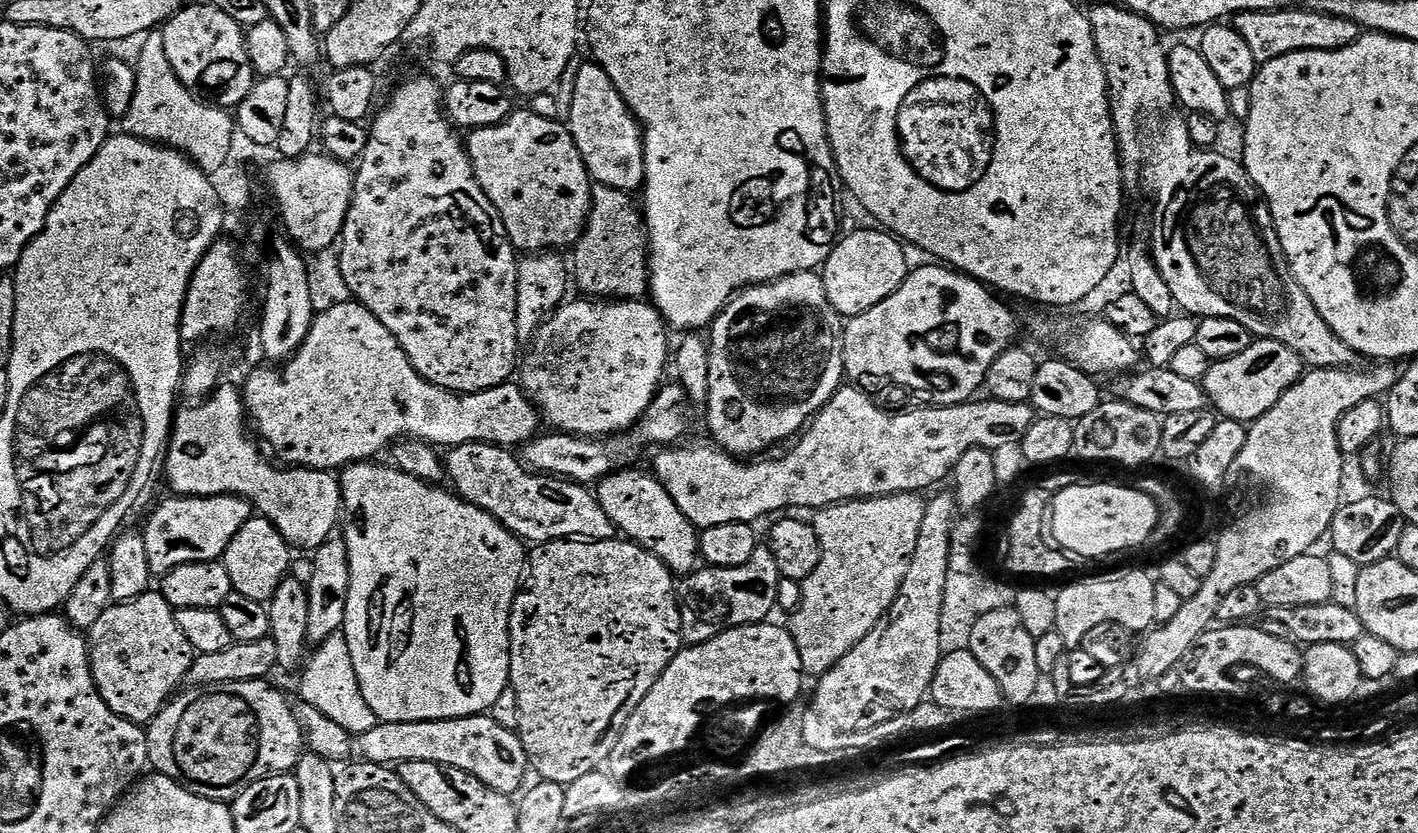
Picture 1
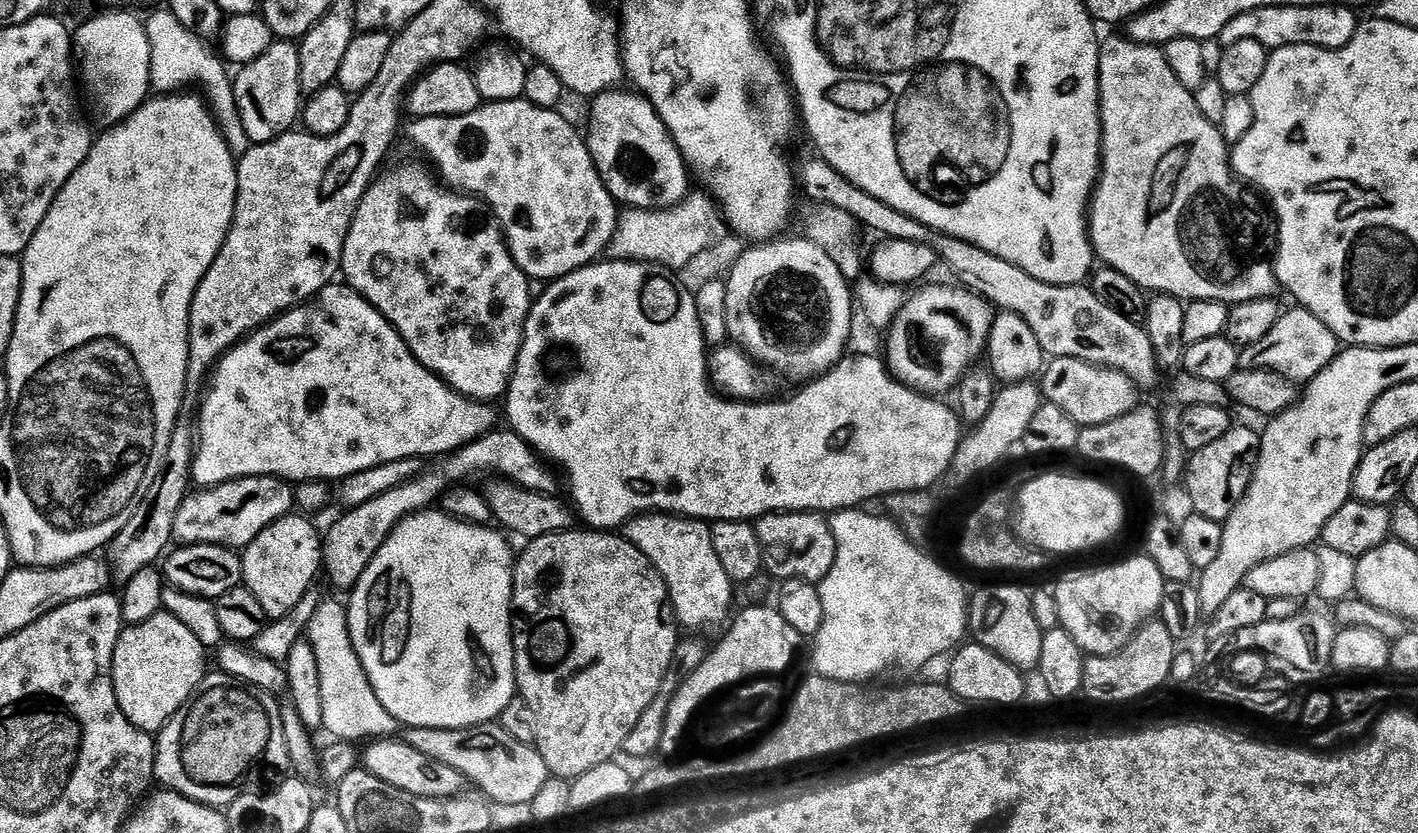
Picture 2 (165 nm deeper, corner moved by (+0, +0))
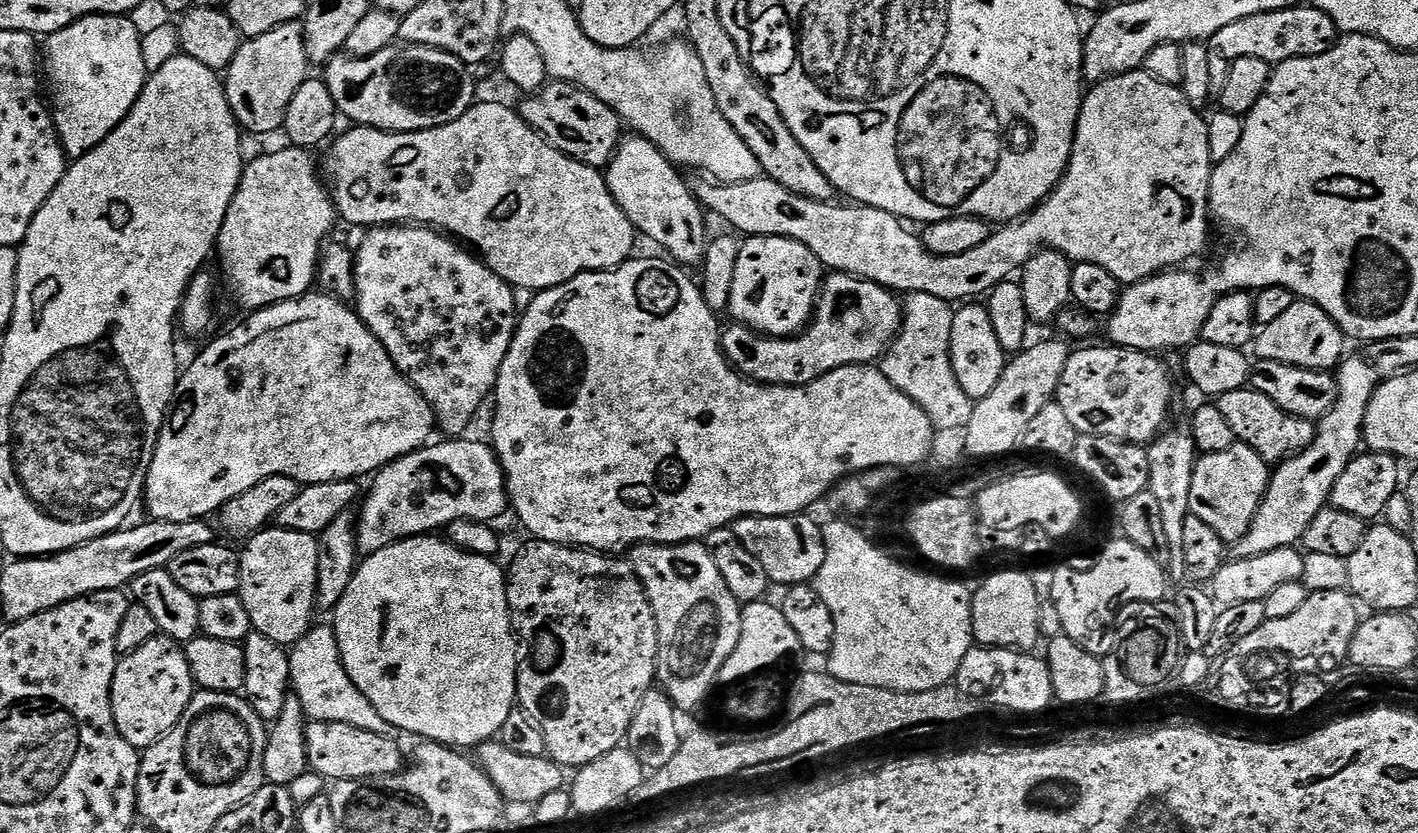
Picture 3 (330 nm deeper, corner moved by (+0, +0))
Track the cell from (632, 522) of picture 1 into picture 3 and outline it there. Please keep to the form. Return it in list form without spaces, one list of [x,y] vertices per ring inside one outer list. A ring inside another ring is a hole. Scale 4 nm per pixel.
[[[700,542],[687,544],[638,544],[631,549],[630,563],[637,576],[648,591],[652,609],[656,615],[656,625],[660,631],[660,659],[672,660],[672,652],[692,652],[688,668],[696,672],[708,672],[708,680],[718,680],[720,667],[730,658],[742,630],[740,617],[742,605],[730,594],[726,582],[716,565],[716,558],[711,547],[703,548]]]

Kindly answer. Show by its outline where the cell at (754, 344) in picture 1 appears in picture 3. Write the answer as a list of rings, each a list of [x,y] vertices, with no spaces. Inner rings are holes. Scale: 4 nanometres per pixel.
[[[750,236],[740,245],[737,270],[730,289],[727,311],[737,324],[746,324],[765,336],[794,336],[807,329],[815,311],[822,287],[822,265],[820,259],[802,242],[785,236]]]

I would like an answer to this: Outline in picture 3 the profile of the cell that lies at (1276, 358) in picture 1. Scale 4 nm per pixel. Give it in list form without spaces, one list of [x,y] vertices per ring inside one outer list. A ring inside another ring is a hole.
[[[1297,299],[1296,304],[1290,306],[1290,310],[1259,329],[1254,349],[1256,348],[1257,352],[1255,355],[1262,360],[1286,362],[1303,368],[1332,370],[1341,363],[1345,355],[1344,343],[1344,331],[1330,318],[1330,314],[1326,314],[1326,310],[1322,310],[1311,300]]]

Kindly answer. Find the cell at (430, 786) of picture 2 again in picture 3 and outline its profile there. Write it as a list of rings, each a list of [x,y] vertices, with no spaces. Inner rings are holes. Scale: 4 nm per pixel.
[[[334,720],[309,723],[308,767],[332,782],[341,780],[367,781],[373,776],[391,776],[405,767],[405,749],[383,731],[371,732]]]

